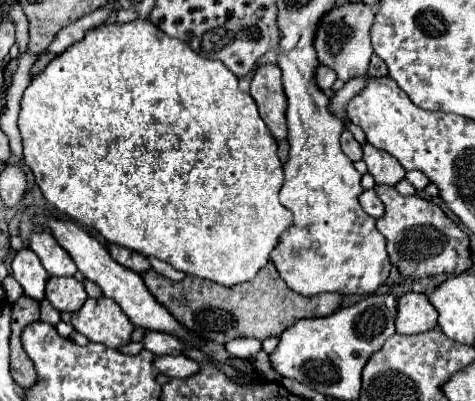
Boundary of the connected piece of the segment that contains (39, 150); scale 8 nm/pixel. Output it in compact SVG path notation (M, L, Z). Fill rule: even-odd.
M149 20L103 24L95 30L89 30L81 42L59 54L27 86L21 98L19 132L23 140L25 166L29 166L29 170L33 172L43 196L59 212L75 218L89 228L95 228L107 242L121 244L143 256L155 256L159 260L165 260L185 274L195 274L227 288L249 282L269 262L269 254L277 246L281 234L293 224L293 214L279 202L279 190L285 178L283 164L277 156L277 140L261 120L251 94L239 90L237 76L229 72L225 64L199 56L185 42L165 36L165 32L161 32Z

